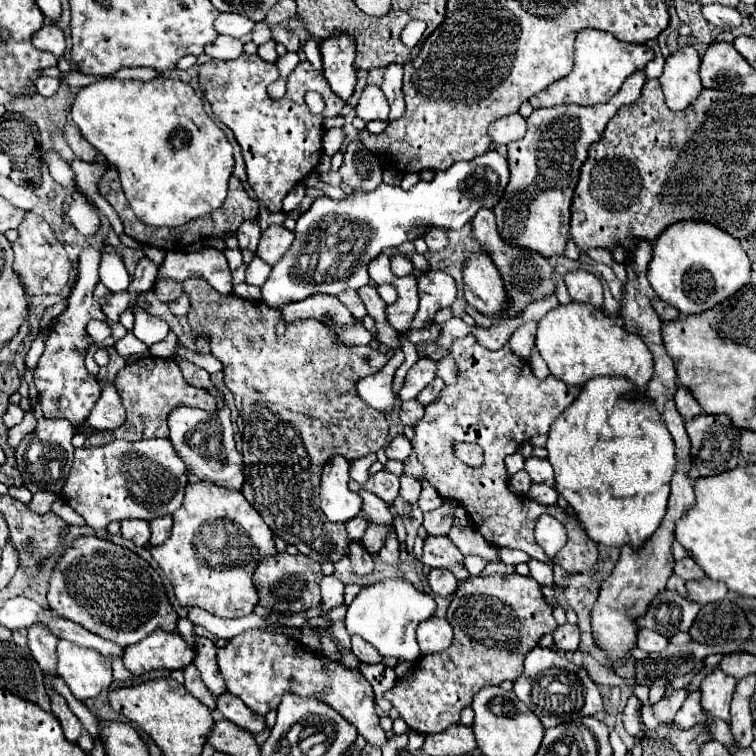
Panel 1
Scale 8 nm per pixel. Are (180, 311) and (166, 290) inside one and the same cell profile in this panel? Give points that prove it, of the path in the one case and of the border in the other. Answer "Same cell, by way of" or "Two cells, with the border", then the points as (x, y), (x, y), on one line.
Two cells, with the border (168, 303), (170, 301), (175, 301), (176, 299), (179, 299), (184, 293)

